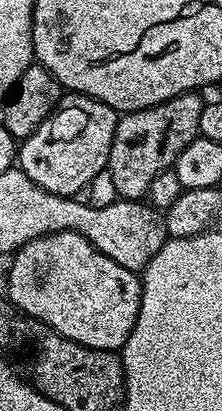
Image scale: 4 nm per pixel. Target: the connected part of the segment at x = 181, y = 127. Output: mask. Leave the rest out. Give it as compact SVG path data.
M185 92L183 95L177 95L175 98L168 99L167 102L160 103L159 106L124 113L118 119L106 165L107 171L114 179L118 197L140 201L148 193L153 179L161 172L172 169L173 163L176 162L182 150L199 134L199 116L205 105L204 99L201 100L199 97L198 93Z

